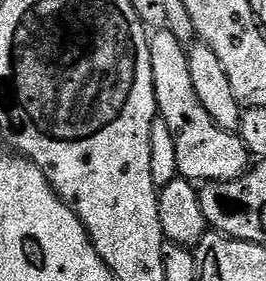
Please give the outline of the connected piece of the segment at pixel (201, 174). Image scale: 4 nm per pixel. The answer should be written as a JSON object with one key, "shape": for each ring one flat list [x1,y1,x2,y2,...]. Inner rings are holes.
{"shape":[[165,30,150,33,149,58,153,62,153,90,158,119,169,126,173,147,177,150,177,170,182,179,216,184,236,180,249,167,249,153,243,139,236,133,226,132,197,99,193,78,189,75,188,49,173,34]]}

